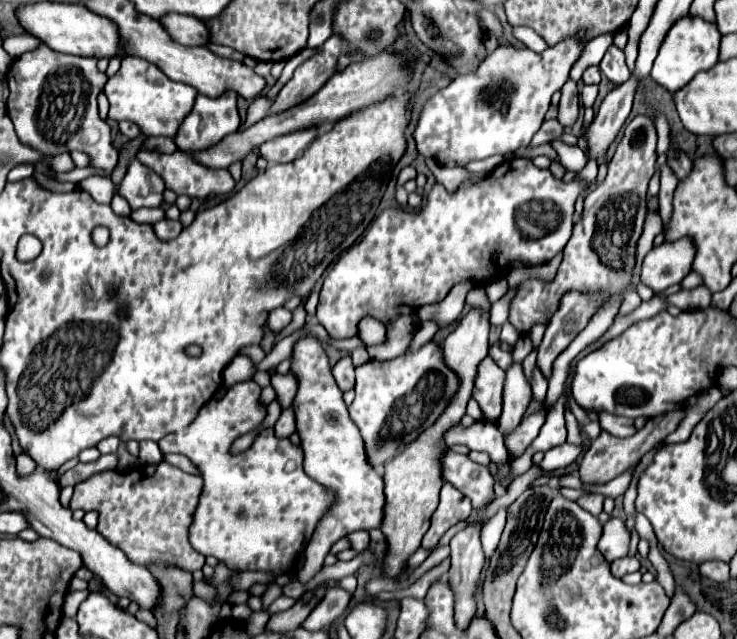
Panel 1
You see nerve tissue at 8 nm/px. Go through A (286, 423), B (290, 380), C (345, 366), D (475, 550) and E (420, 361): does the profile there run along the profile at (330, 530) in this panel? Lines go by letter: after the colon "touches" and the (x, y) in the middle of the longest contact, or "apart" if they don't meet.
A: touches (294, 417)
B: touches (297, 386)
C: touches (335, 381)
D: apart
E: touches (363, 442)

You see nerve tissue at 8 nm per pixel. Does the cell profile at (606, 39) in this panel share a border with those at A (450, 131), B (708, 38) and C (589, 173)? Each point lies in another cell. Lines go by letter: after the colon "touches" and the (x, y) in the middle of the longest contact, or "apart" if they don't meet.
A: touches (577, 58)
B: apart
C: apart

